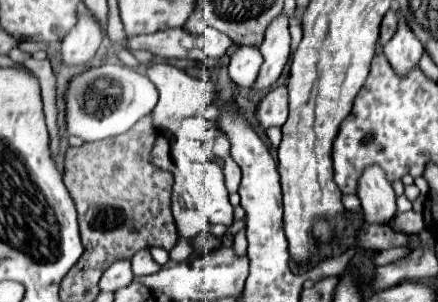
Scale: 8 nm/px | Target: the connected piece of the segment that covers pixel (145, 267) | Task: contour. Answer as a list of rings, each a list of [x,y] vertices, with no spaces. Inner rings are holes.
[[[141,249],[139,253],[133,255],[131,265],[133,265],[133,275],[151,275],[151,273],[157,273],[161,269],[161,265],[157,265],[145,249]]]

